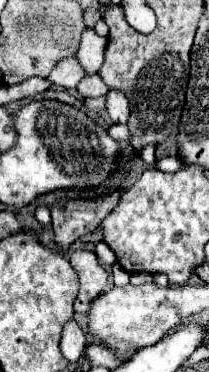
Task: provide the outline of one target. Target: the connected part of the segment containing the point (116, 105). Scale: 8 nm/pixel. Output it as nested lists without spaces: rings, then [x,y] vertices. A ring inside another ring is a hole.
[[[110,90],[104,98],[106,98],[106,110],[108,110],[112,122],[114,124],[126,124],[130,110],[128,110],[128,100],[126,100],[124,92]]]

